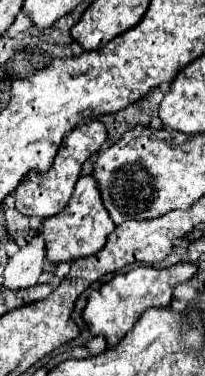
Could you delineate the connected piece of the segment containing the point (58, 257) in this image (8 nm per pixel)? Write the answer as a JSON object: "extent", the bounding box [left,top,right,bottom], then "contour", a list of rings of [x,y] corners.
{"extent":[37,175,115,263],"contour":[[[85,175],[77,181],[75,193],[71,197],[71,203],[67,205],[67,211],[63,211],[55,217],[43,219],[37,233],[45,239],[47,259],[51,263],[61,263],[61,261],[75,261],[79,257],[95,255],[99,249],[103,249],[107,235],[113,231],[115,231],[115,223],[107,215],[107,209],[101,199],[99,183],[93,175]]]}

